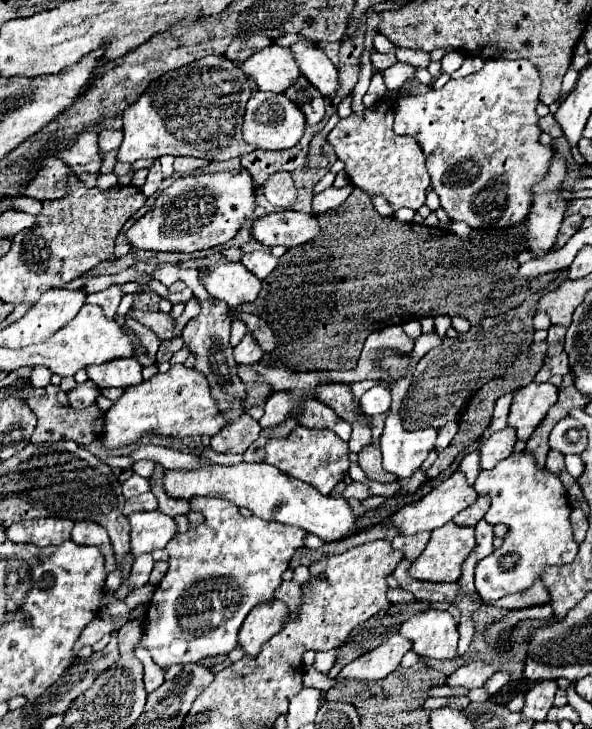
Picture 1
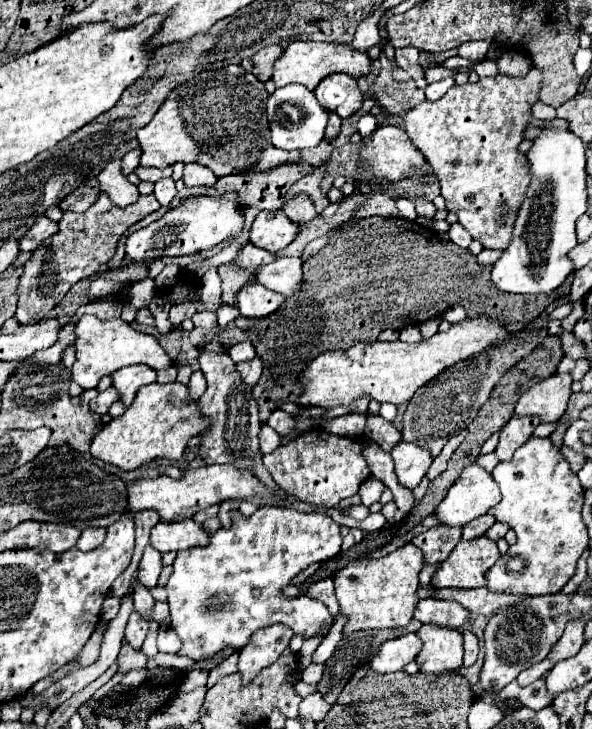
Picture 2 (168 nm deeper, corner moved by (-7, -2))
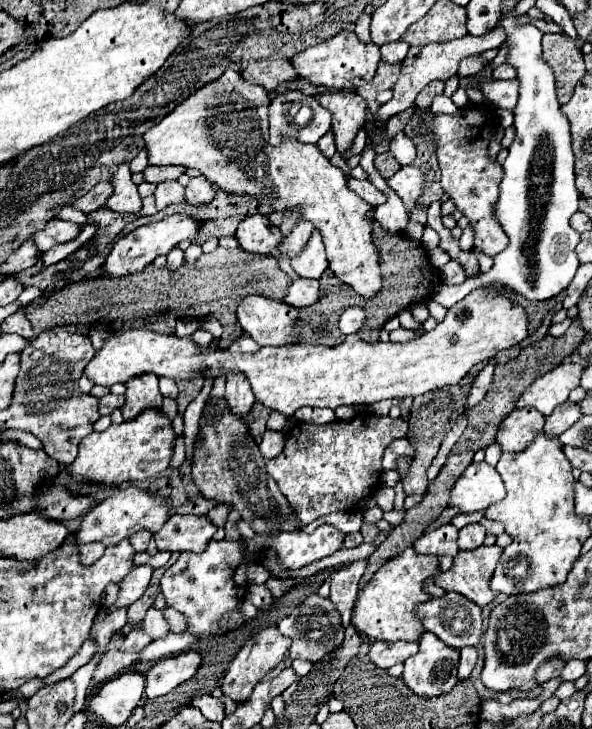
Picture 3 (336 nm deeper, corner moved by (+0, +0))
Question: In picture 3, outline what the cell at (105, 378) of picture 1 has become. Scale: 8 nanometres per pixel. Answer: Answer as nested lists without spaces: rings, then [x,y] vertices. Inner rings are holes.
[[[140,374],[124,382],[126,386],[126,402],[120,408],[124,420],[134,418],[140,410],[148,406],[162,406],[162,394],[158,390],[158,376],[154,374]]]

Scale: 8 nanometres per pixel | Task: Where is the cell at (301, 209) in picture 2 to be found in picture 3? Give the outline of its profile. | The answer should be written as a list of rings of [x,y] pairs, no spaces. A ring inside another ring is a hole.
[[[300,218],[300,220],[294,224],[294,228],[284,236],[284,240],[282,240],[280,248],[278,248],[280,254],[284,254],[284,256],[288,256],[288,258],[296,256],[296,254],[302,250],[302,246],[308,242],[312,228],[314,228],[312,222],[308,222],[306,218]]]

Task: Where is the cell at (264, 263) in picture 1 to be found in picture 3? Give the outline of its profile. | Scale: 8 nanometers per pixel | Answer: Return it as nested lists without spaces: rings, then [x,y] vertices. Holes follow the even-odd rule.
[[[294,278],[290,280],[290,286],[286,290],[284,302],[292,304],[292,306],[308,306],[312,302],[316,302],[320,290],[318,290],[318,280],[310,280],[310,278]]]

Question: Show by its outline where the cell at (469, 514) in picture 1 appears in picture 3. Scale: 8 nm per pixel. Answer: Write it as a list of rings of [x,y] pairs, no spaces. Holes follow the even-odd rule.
[[[480,522],[466,524],[464,528],[458,530],[458,546],[460,550],[472,550],[476,546],[482,546],[484,536],[486,536],[486,530]]]

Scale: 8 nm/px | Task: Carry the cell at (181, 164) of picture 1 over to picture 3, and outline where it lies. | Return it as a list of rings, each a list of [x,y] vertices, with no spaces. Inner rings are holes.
[[[204,176],[190,178],[186,186],[186,202],[190,204],[204,204],[214,198],[214,186]]]

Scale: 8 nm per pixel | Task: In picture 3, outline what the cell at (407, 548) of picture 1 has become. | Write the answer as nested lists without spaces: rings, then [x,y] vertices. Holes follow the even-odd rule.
[[[444,524],[432,532],[420,536],[412,546],[420,554],[434,554],[434,556],[456,556],[458,554],[458,530],[452,524]]]

